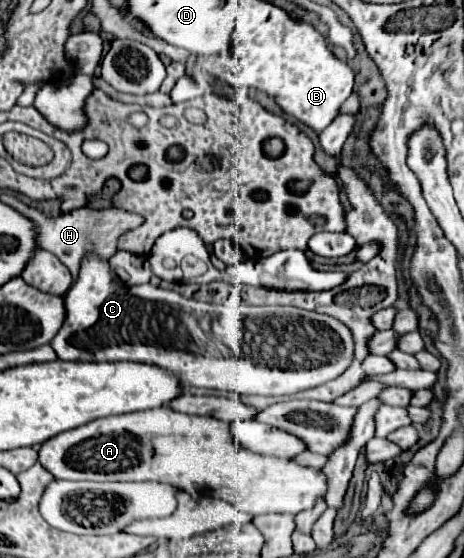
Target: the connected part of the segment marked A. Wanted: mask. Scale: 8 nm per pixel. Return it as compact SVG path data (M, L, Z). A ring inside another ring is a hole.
M165 406L105 416L81 428L61 432L41 444L39 464L63 480L155 480L181 490L199 484L209 496L227 500L239 512L251 516L271 512L297 514L313 508L315 500L327 492L327 478L321 470L235 448L227 422L209 416L189 416Z

